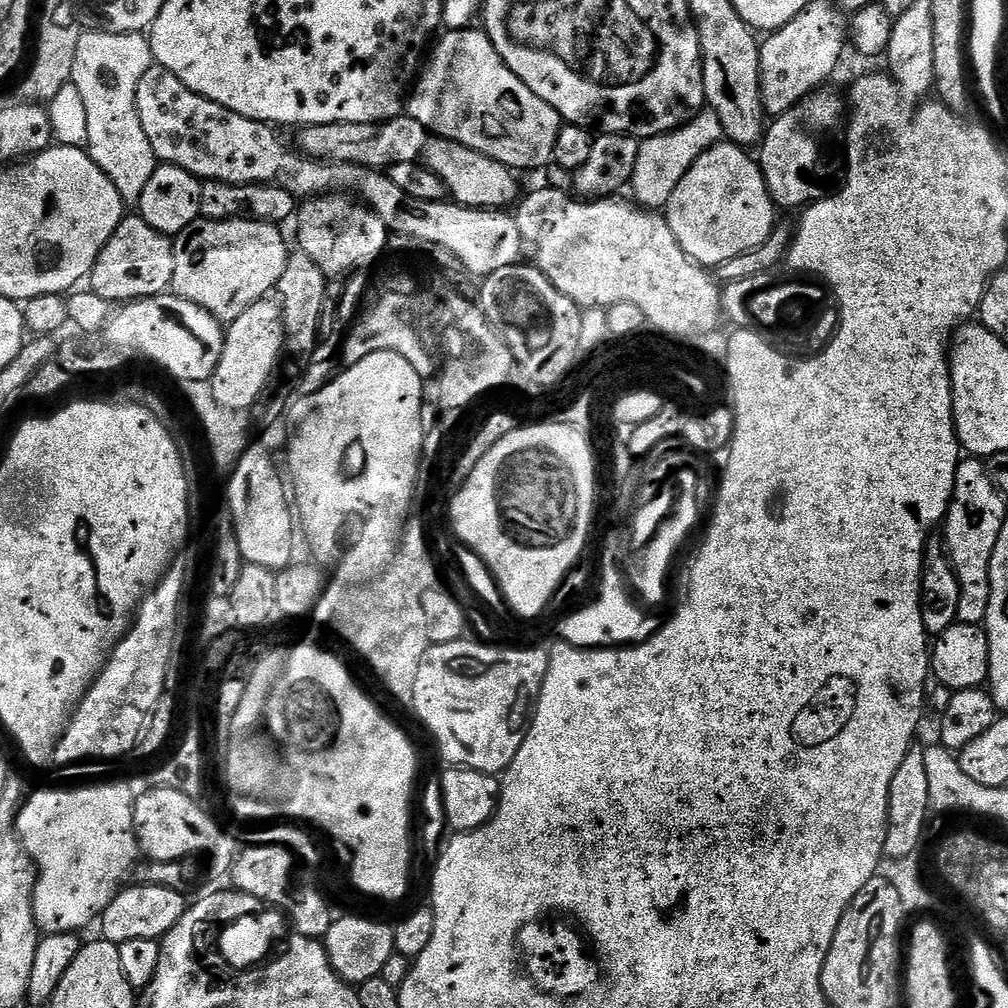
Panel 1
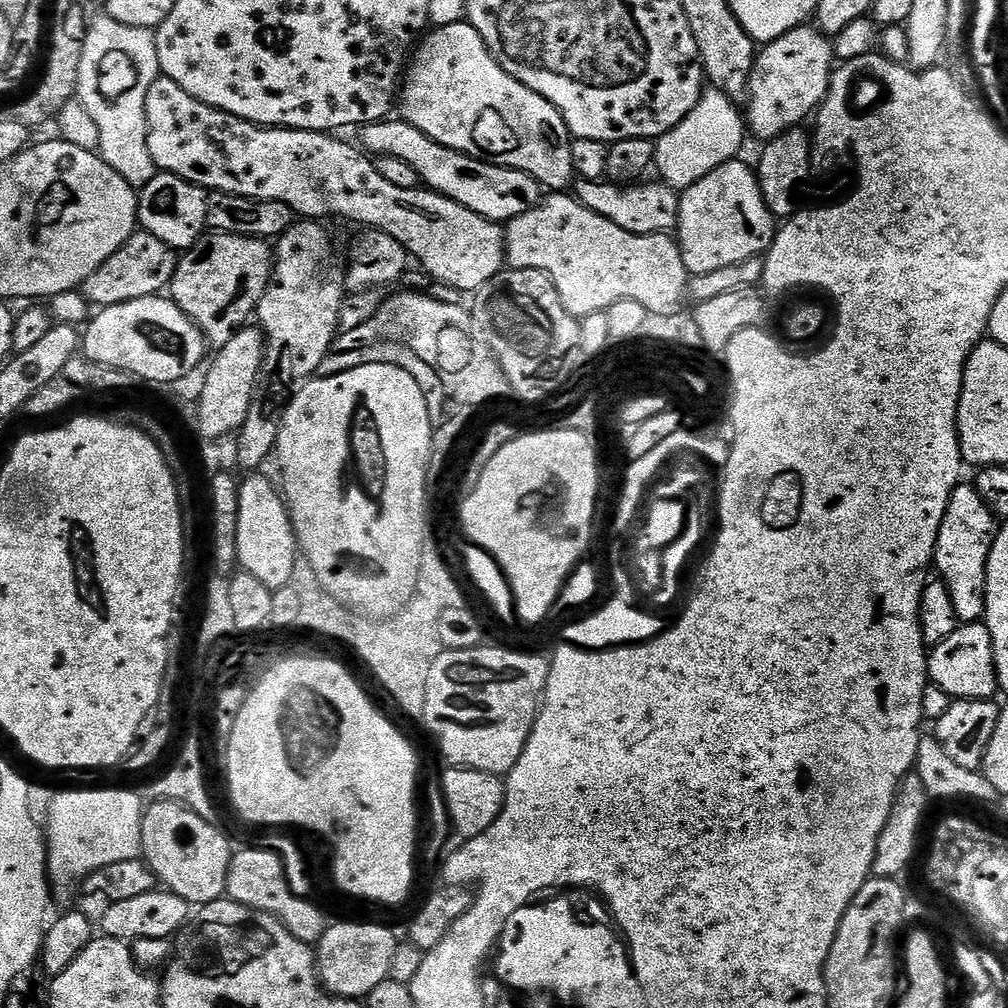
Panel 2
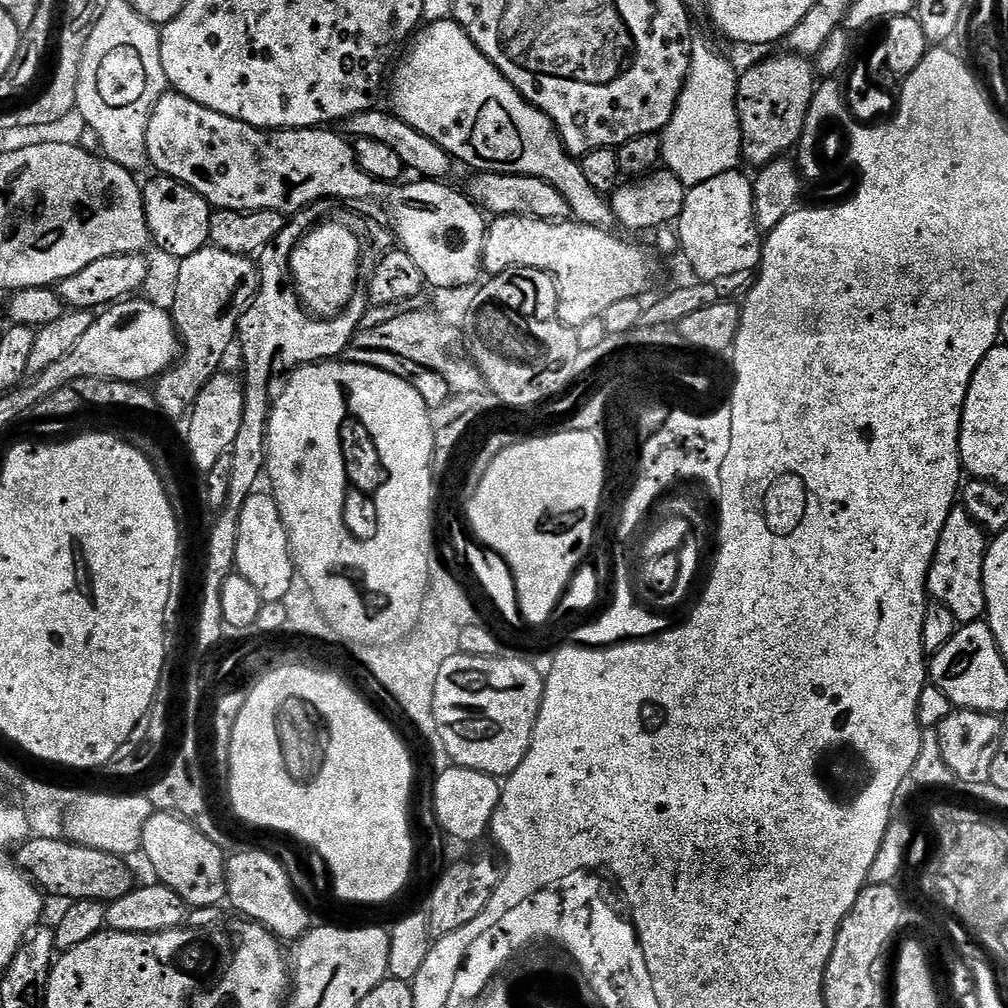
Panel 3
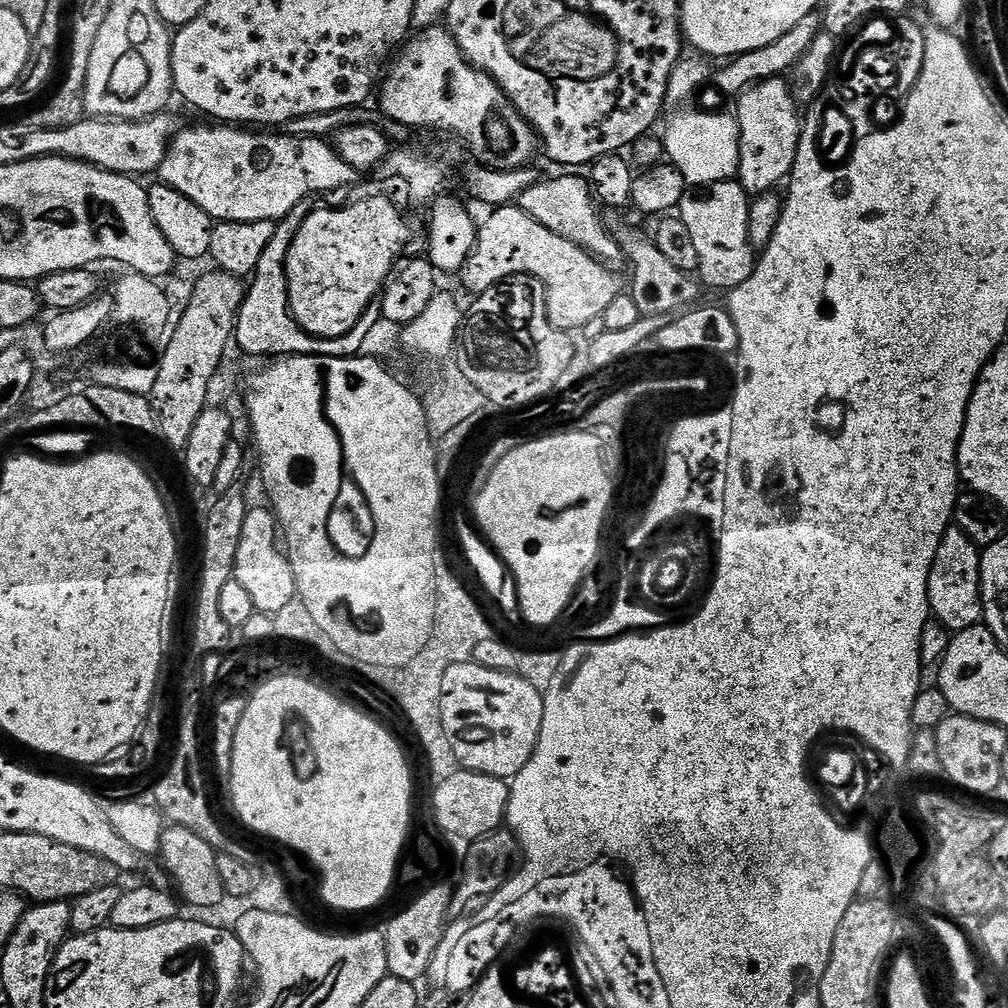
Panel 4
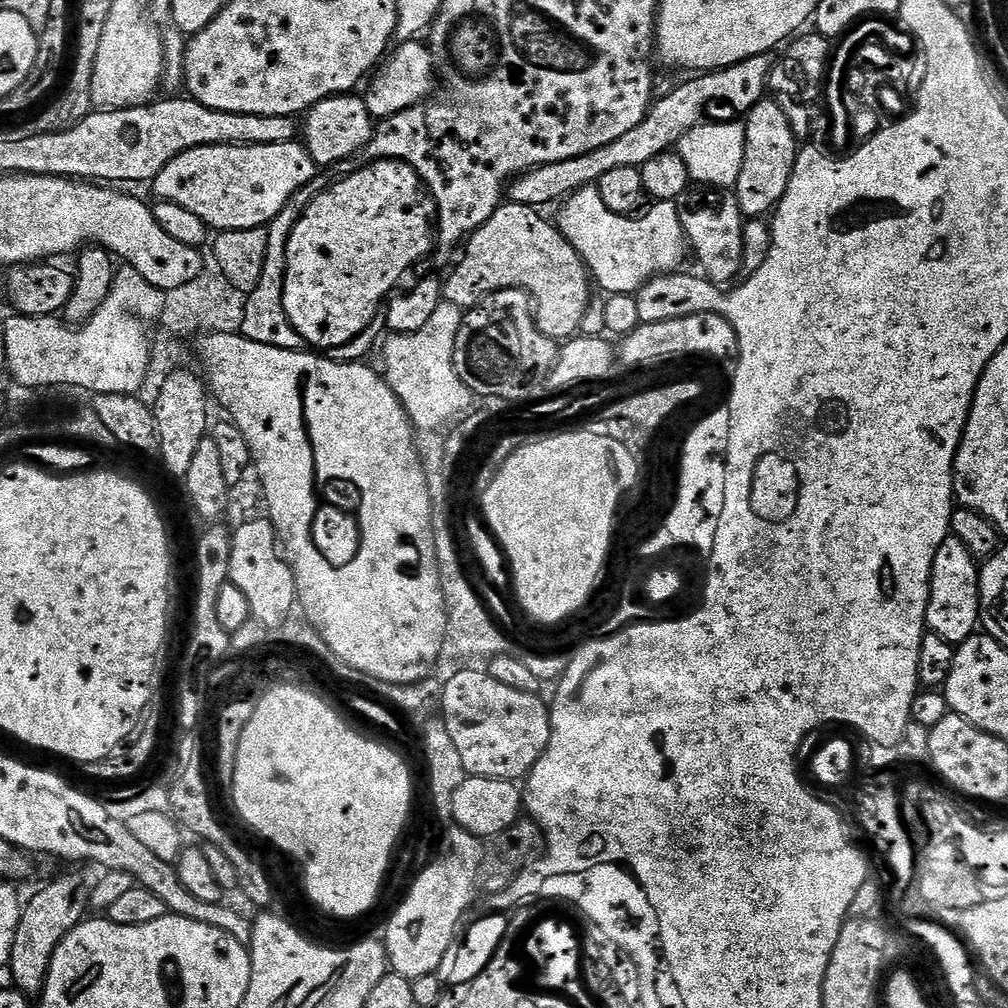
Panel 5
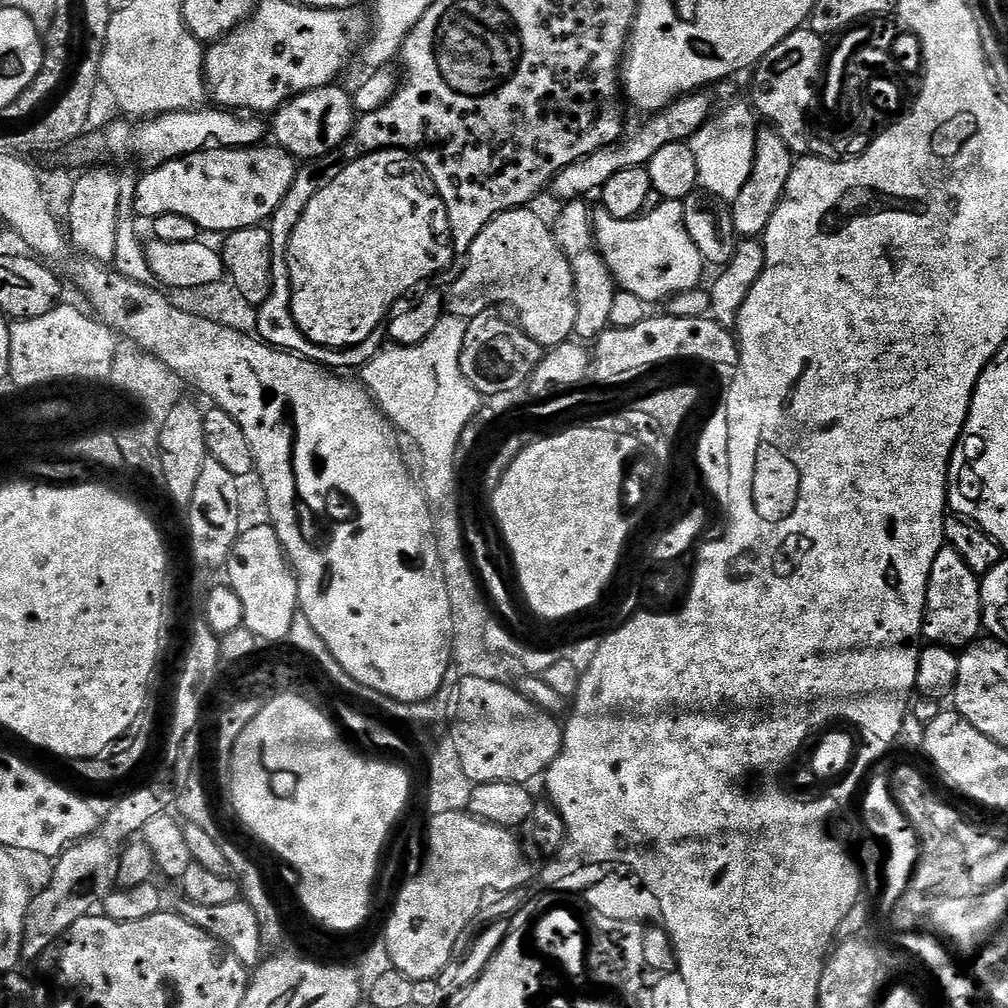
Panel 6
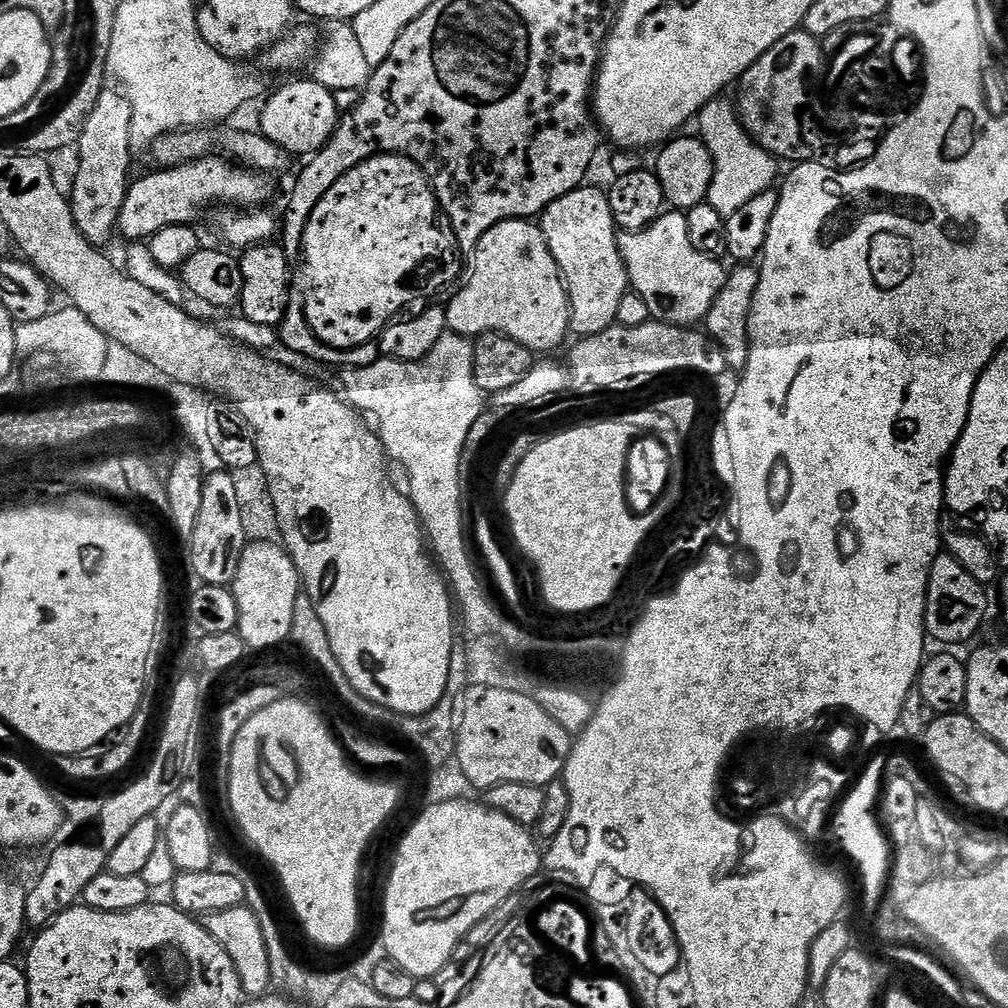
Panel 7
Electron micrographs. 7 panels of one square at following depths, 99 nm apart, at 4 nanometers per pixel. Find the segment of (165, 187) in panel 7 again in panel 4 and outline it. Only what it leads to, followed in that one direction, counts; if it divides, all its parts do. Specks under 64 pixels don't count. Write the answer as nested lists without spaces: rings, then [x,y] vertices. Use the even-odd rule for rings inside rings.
[[[220,122],[206,123],[208,124],[200,124],[197,128],[181,127],[173,135],[172,142],[168,145],[168,152],[164,155],[163,162],[160,163],[158,176],[163,183],[169,184],[170,187],[182,194],[186,194],[186,198],[190,198],[190,202],[198,202],[198,206],[202,206],[202,210],[206,210],[206,214],[210,214],[213,221],[262,222],[263,220],[275,220],[279,222],[283,220],[286,214],[290,214],[290,210],[294,210],[294,206],[298,206],[298,202],[312,198],[315,192],[336,192],[339,188],[344,188],[347,184],[352,184],[358,180],[358,173],[349,164],[342,162],[342,158],[336,152],[335,147],[327,139],[314,136],[285,136],[283,134],[271,136],[268,133],[271,131],[268,130],[245,130],[240,126],[225,126]]]

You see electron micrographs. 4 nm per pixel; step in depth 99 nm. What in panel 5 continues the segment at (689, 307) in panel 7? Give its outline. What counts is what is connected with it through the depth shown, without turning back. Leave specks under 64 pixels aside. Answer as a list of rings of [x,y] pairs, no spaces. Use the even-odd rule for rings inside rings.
[[[596,186],[578,190],[559,205],[560,232],[568,239],[570,246],[574,246],[574,250],[584,261],[584,267],[588,269],[591,279],[595,281],[598,288],[600,283],[604,294],[635,294],[643,284],[650,282],[655,276],[667,276],[669,272],[677,271],[683,265],[680,263],[684,260],[684,248],[686,252],[686,237],[675,203],[662,200],[651,206],[652,209],[649,207],[647,211],[635,218],[619,216],[614,214],[614,210],[606,207],[606,202],[602,202],[602,194]]]

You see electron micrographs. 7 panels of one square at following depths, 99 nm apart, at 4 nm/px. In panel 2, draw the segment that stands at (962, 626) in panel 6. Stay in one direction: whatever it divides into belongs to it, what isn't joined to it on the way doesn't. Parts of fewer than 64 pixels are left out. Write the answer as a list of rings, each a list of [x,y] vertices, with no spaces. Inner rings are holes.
[[[957,483],[952,491],[942,526],[938,530],[934,568],[954,602],[954,614],[960,624],[975,624],[986,616],[986,570],[990,550],[996,541],[998,518],[982,502],[971,483]]]

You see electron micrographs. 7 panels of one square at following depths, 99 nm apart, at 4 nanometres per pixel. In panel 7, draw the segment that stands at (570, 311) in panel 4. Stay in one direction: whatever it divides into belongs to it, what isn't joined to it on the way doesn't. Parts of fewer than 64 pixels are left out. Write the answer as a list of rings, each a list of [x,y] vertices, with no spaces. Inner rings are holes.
[[[528,218],[498,222],[482,234],[470,260],[472,273],[468,281],[446,304],[451,331],[469,338],[485,332],[502,332],[536,354],[551,353],[548,351],[558,347],[564,335],[569,335],[568,292],[539,223]]]

